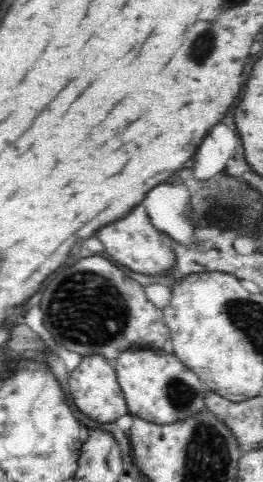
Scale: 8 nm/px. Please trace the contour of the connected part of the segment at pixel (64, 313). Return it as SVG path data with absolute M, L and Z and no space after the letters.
M101 256L79 258L73 266L57 270L49 278L49 282L43 290L41 310L45 316L47 330L67 350L82 356L88 353L105 353L111 360L115 360L129 346L145 346L145 344L149 344L149 346L162 344L165 349L171 349L168 347L170 345L170 331L167 328L162 309L157 308L147 299L147 295L145 295L139 282L135 282L129 274L125 274L121 268L117 268L113 262L109 262L107 258Z

